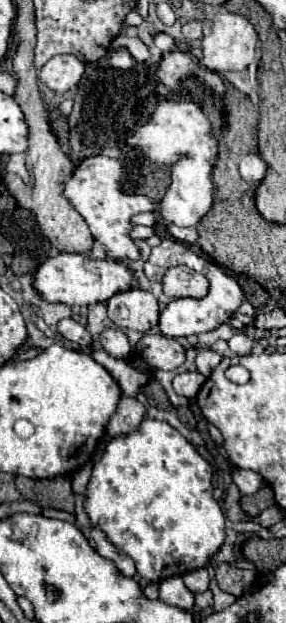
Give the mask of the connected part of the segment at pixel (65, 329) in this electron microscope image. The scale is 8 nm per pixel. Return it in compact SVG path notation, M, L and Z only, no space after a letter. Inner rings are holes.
M62 319L62 321L58 323L58 333L60 333L64 339L74 341L74 343L78 343L78 345L90 345L90 341L92 341L90 333L88 333L78 321L74 321L74 319Z

